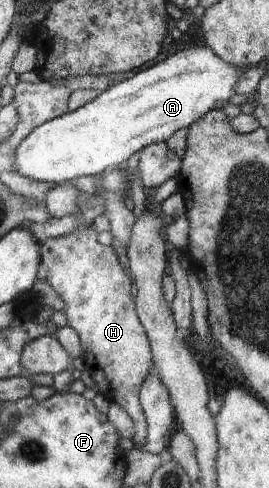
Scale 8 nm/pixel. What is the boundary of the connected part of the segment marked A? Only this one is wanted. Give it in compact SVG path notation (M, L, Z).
M207 45L186 47L162 62L135 73L132 78L112 84L80 109L67 112L35 128L16 148L16 169L31 180L61 185L77 177L99 174L111 166L128 166L146 146L165 143L177 130L190 127L215 109L217 102L228 102L236 93L237 82L243 78L246 70L247 68L240 69L225 62Z

